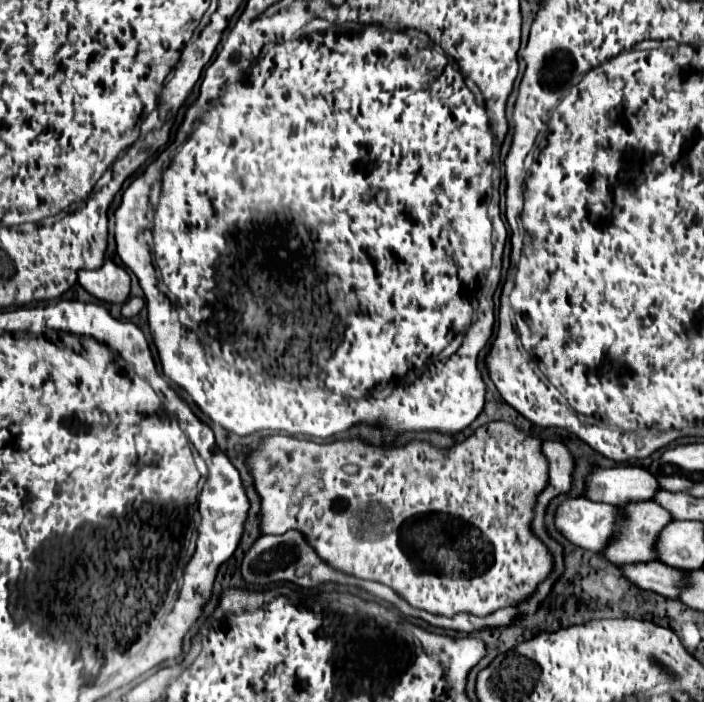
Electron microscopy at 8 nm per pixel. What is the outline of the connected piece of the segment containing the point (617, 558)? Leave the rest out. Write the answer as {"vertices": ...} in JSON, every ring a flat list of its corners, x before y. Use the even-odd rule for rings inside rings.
{"vertices":[[656,502,628,504,626,512,630,512,630,520,626,520,626,532,622,532,622,540,618,540,618,544,610,544,610,548,606,548,602,554,618,566,658,560,658,538,662,528,674,520,672,514]]}

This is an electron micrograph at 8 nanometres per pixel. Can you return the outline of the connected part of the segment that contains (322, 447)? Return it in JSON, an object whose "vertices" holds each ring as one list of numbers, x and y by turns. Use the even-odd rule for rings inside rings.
{"vertices":[[510,422,484,424,476,428,476,432,470,438,450,448,436,448,430,442,422,442,422,440,410,440,404,446,370,446,370,444,364,444,362,438,336,440,330,444,314,444,310,440,298,440,292,436,274,434,274,436,262,438,258,448,248,454,244,464,248,472,252,474,254,488,260,496,260,534,284,534,288,530,298,530,302,532,306,542,314,548,314,552,320,556,320,560,330,564,330,568,344,572,348,576,356,576,360,580,374,580,374,582,386,584,398,596,402,596,412,608,420,608,430,614,448,616,448,618,460,612,468,612,474,616,488,616,500,608,516,606,528,600,536,592,540,582,544,582,552,574,552,568,554,568,552,552,542,540,538,540,532,534,532,520,534,520,534,506,536,506,534,500,538,498,540,492,546,490,548,460,542,454,542,440,518,430],[318,464,324,464,324,470,326,470,324,476,316,474,318,480,324,480,324,510,314,510,308,516,302,516,294,504,294,490,300,484,302,476,314,476,314,466]]}

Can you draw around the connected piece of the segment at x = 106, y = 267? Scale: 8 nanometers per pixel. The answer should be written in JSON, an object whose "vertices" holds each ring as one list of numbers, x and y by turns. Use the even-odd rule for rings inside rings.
{"vertices":[[106,260,98,270,80,270,78,282,86,292,110,304,122,304,130,294,128,272,110,260]]}

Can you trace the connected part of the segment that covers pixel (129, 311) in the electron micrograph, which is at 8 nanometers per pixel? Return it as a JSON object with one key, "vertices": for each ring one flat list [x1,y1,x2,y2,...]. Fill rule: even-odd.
{"vertices":[[134,296,134,298,128,298,128,300,122,304,122,316,124,316,124,318,132,318,132,316,136,316,143,307,143,298,136,298,136,296]]}

